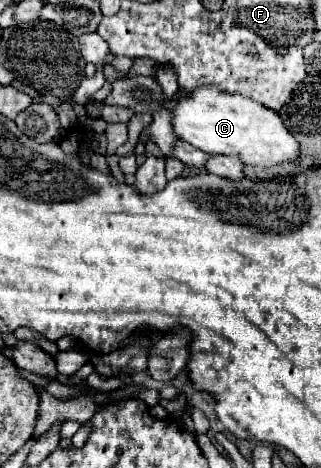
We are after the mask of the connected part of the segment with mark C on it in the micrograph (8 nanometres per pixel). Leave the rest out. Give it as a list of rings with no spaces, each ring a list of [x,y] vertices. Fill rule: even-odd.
[[[200,86],[182,96],[174,106],[170,124],[174,134],[194,148],[200,148],[206,154],[236,156],[244,164],[252,166],[270,168],[282,162],[292,162],[296,160],[300,148],[296,138],[286,130],[278,112],[264,108],[252,98],[228,94],[218,86]]]

